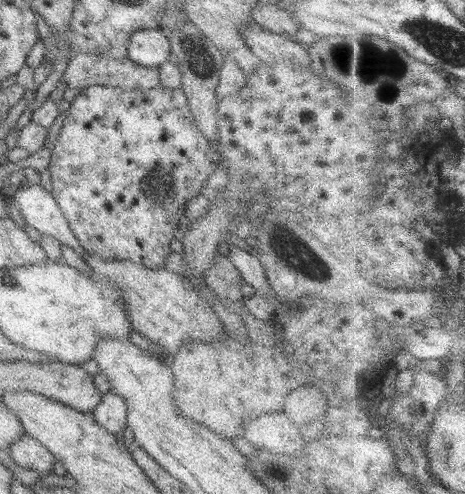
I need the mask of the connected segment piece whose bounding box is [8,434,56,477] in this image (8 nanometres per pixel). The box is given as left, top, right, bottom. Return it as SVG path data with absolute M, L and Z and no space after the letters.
M23 434L8 449L11 460L17 466L33 470L41 477L53 472L56 459L31 436Z

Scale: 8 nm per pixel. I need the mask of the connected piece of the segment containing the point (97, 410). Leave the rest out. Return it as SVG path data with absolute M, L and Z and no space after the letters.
M108 392L101 396L95 408L90 411L97 425L105 428L112 435L123 432L126 426L125 401L121 396Z

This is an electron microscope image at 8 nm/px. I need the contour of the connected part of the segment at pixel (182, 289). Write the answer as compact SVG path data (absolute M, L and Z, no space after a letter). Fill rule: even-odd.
M85 253L90 255L89 258L81 259L91 271L95 275L105 275L109 283L115 285L131 328L159 346L163 350L164 360L168 361L175 355L183 340L215 344L223 338L221 321L206 299L183 276L168 269L152 269L131 261L106 260L92 253Z

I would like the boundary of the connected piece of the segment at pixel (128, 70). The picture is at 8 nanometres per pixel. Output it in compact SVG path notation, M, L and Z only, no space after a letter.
M75 54L67 66L59 82L65 83L65 88L84 89L91 85L103 85L106 87L117 87L127 90L149 90L159 87L159 67L145 67L125 57L109 57L103 54Z

